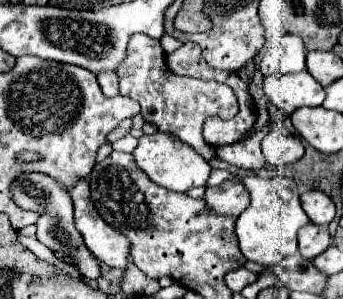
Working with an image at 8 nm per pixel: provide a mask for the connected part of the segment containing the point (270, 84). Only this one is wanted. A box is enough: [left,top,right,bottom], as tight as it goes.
[263,70,325,114]

